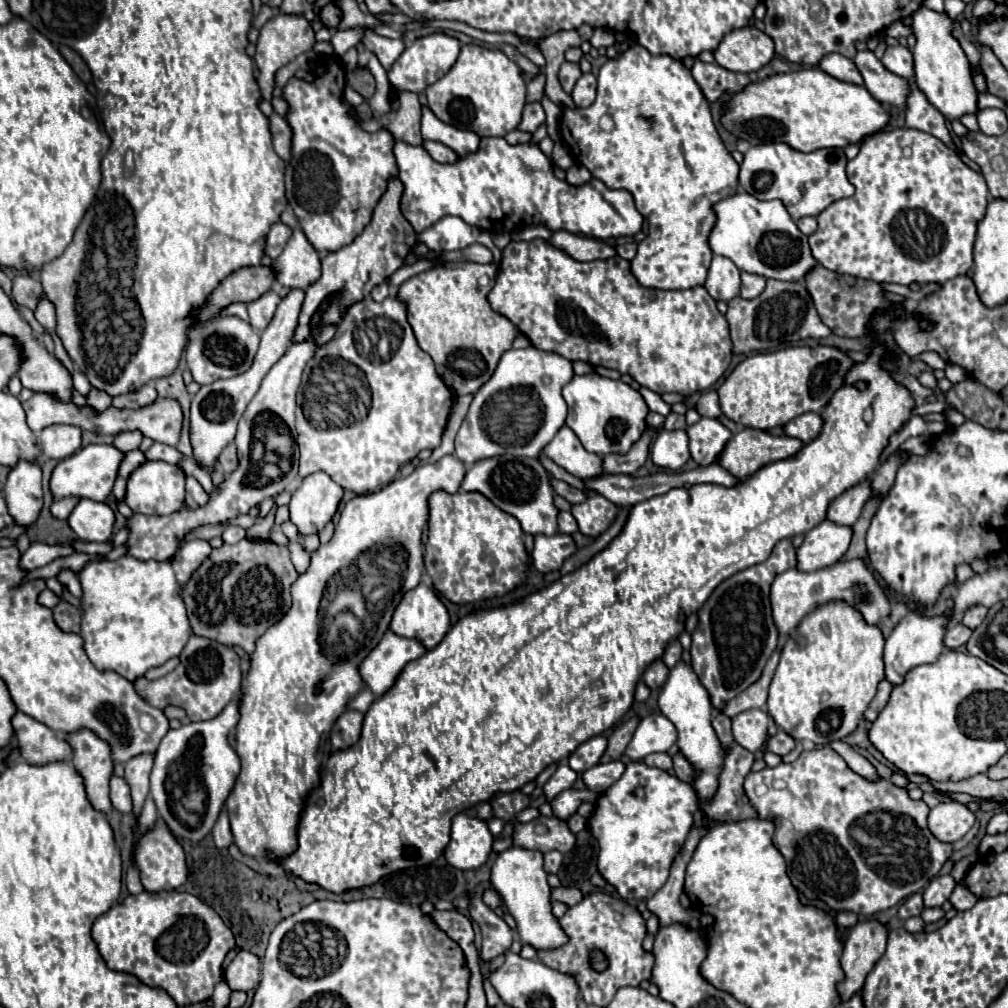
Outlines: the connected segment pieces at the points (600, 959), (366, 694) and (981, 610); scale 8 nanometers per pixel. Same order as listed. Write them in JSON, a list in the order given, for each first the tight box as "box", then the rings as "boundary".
[{"box":[590,951,608,973],"boundary":[[[592,951],[592,953],[590,953],[590,967],[592,967],[594,971],[598,971],[598,973],[606,971],[606,967],[608,967],[606,955],[604,955],[602,951]]]},{"box":[349,688,375,713],"boundary":[[[364,688],[349,704],[351,709],[365,713],[370,704],[375,700],[375,695],[369,688]]]},{"box":[962,605,988,629],"boundary":[[[972,605],[970,609],[966,609],[966,613],[962,617],[962,623],[968,625],[970,629],[976,629],[986,619],[986,615],[988,615],[988,607],[984,607],[984,605]]]}]

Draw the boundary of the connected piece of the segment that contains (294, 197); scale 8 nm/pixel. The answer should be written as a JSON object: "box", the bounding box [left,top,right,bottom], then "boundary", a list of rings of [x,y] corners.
{"box":[284,55,396,253],"boundary":[[[332,55],[320,59],[320,63],[326,69],[326,73],[322,77],[316,77],[314,83],[290,79],[284,87],[284,97],[290,105],[290,113],[286,115],[286,119],[294,131],[292,159],[286,167],[286,197],[300,221],[304,235],[314,245],[314,249],[332,253],[352,243],[352,239],[368,225],[372,217],[372,207],[384,193],[388,177],[396,175],[396,161],[392,155],[394,139],[388,131],[366,133],[356,125],[352,117],[348,117],[350,107],[342,101],[346,73],[340,57]]]}

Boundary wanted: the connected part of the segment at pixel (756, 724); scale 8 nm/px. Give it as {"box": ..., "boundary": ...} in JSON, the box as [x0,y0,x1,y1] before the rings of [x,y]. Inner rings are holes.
{"box":[732,709,770,751],"boundary":[[[748,709],[732,719],[732,735],[736,743],[740,743],[748,751],[756,751],[766,741],[770,717],[762,709]]]}

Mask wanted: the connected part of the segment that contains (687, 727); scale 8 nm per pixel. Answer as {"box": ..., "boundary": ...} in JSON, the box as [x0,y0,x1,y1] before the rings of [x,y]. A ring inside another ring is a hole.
{"box":[658,661,722,799],"boundary":[[[684,661],[676,663],[676,667],[670,669],[670,675],[666,679],[666,683],[660,689],[660,697],[658,697],[658,707],[662,711],[664,717],[668,717],[676,731],[678,731],[678,747],[680,753],[684,753],[684,757],[692,763],[692,767],[696,769],[696,793],[702,799],[710,799],[718,787],[718,773],[722,769],[722,747],[720,741],[716,739],[716,733],[710,725],[712,721],[712,707],[710,707],[710,699],[708,699],[708,691],[702,687],[698,675],[692,671],[692,667]]]}

